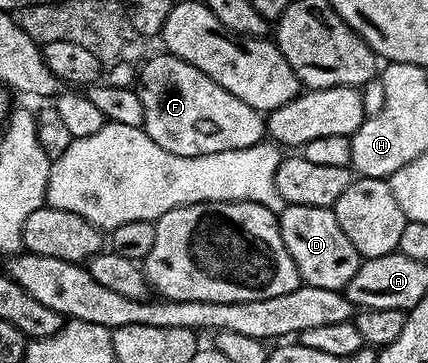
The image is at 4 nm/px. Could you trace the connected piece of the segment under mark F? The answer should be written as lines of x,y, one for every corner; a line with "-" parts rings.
161,55
152,57
143,68
139,67
136,72
136,91
140,102
144,105
142,128
150,135
152,142
156,142
156,146
164,146
164,150
181,156
203,156
204,154
220,154
224,150
244,150
248,146
263,143
267,135
263,113
248,106
248,102
240,102
236,94
212,82
208,74
184,62
179,56

